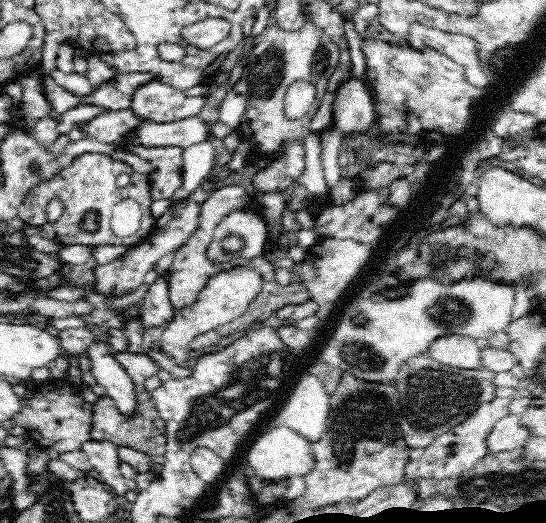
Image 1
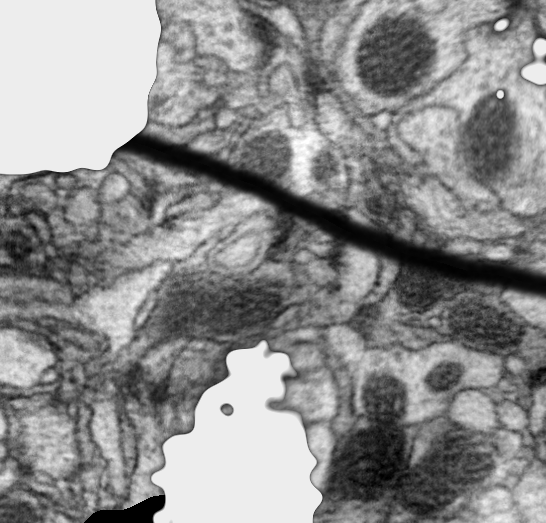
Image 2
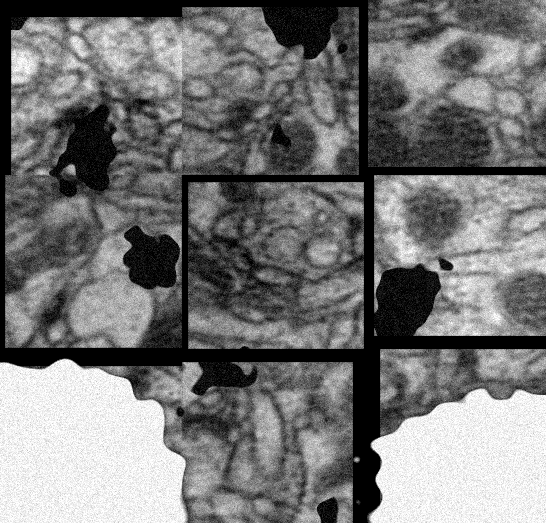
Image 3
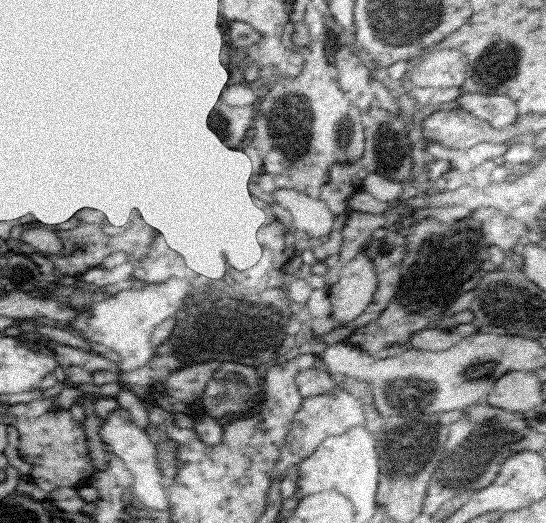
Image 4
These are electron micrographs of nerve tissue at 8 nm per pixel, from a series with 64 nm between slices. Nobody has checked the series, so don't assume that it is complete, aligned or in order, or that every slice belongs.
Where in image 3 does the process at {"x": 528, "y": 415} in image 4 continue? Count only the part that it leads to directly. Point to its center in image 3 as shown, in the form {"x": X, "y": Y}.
{"x": 513, "y": 129}

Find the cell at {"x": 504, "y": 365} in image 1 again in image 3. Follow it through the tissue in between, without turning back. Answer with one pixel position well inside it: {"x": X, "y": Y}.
{"x": 509, "y": 102}

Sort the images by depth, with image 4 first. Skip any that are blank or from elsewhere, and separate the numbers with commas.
4, 2, 3, 1

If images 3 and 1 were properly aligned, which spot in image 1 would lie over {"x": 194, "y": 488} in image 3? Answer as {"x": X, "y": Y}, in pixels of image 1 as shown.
{"x": 69, "y": 442}

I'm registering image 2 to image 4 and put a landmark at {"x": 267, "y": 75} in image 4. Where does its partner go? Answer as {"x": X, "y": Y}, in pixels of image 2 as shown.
{"x": 240, "y": 118}

